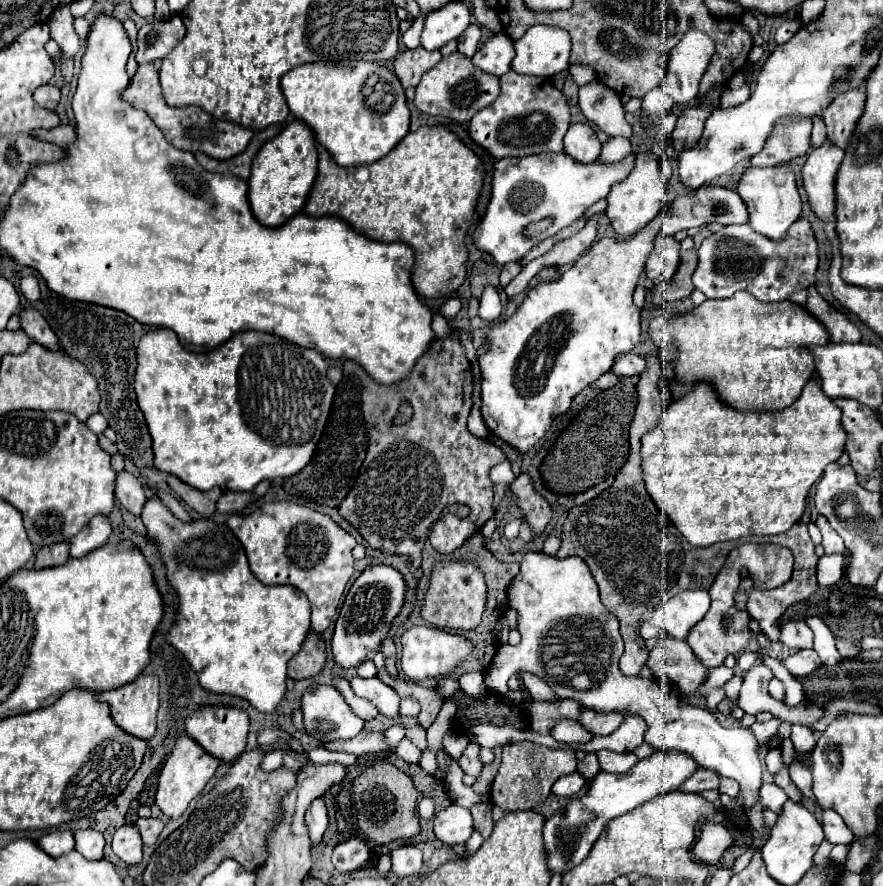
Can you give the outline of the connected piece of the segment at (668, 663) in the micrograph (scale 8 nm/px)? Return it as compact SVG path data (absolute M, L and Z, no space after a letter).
M672 636L662 638L648 656L648 666L654 674L666 676L682 692L696 692L708 678L708 670L696 658L692 648L684 640L672 640Z

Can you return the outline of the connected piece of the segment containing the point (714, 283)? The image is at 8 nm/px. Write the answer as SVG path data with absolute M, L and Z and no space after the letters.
M798 218L788 228L786 236L778 242L762 236L760 232L754 232L750 224L730 224L722 226L700 244L698 268L692 276L692 282L708 298L730 298L738 290L748 290L758 300L780 302L786 300L792 292L792 274L796 292L814 284L816 268L818 246L806 218Z

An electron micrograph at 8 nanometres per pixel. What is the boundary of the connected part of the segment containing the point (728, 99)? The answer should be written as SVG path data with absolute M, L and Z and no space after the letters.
M742 86L740 90L724 90L722 98L720 98L720 108L732 108L732 106L740 106L742 102L746 102L750 98L750 86Z

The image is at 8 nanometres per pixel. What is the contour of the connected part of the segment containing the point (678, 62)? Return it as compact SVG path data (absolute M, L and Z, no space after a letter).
M690 28L684 38L672 48L670 66L662 82L662 90L676 104L688 104L696 98L700 78L706 72L714 50L714 40L706 32L696 28Z

